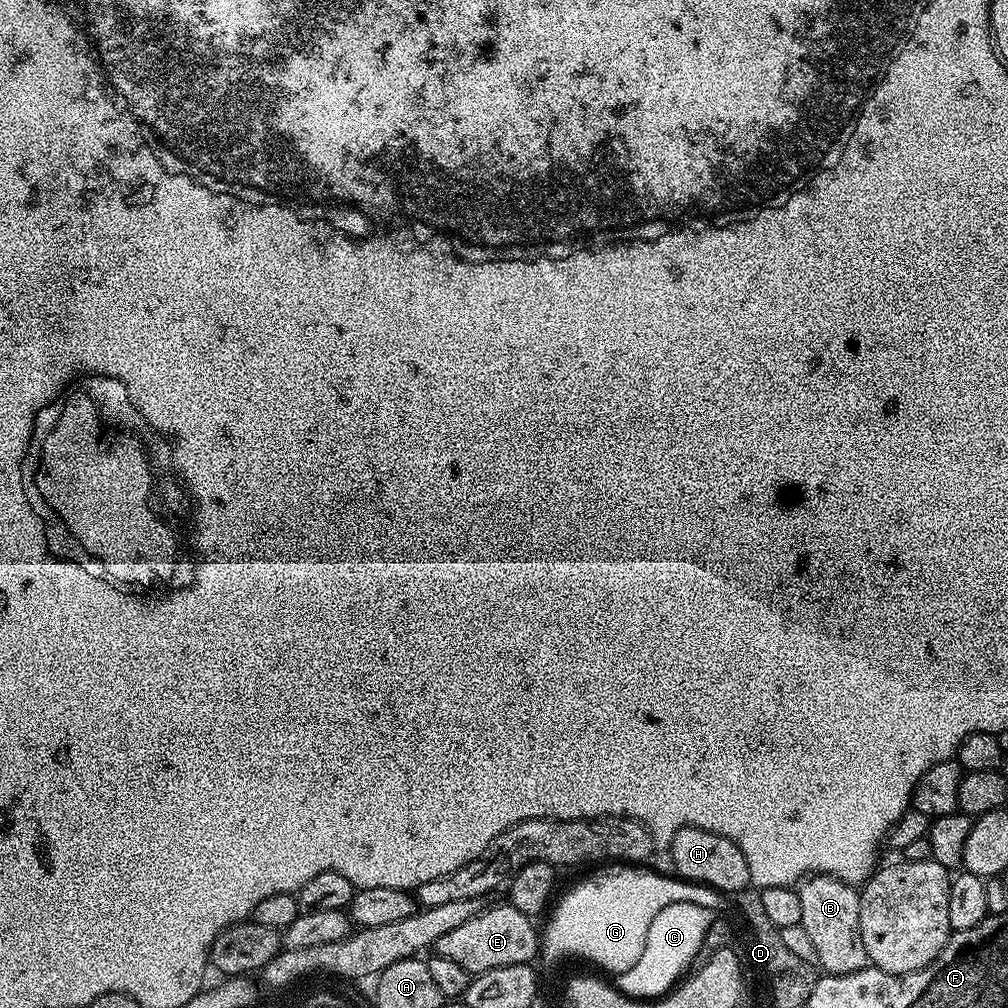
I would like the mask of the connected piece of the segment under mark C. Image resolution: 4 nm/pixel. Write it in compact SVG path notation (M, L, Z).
M700 902L662 909L657 914L656 924L651 928L648 948L645 949L640 964L618 976L620 991L637 999L657 999L667 995L683 977L682 972L693 965L696 954L701 948L702 939L706 936L706 930L712 925L713 919L713 911Z

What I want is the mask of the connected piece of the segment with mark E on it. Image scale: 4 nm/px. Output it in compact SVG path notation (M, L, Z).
M501 903L501 908L485 907L470 922L462 922L455 930L450 930L450 934L445 934L438 938L434 945L435 955L450 958L450 962L458 962L458 966L465 968L470 974L479 974L486 970L494 970L498 966L514 966L515 964L532 964L538 956L538 928L534 925L533 917L522 914L511 904Z

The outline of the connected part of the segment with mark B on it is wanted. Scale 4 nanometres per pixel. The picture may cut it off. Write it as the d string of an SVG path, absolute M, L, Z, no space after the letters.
M812 874L800 882L797 892L802 904L800 923L814 943L819 967L829 975L838 976L867 967L861 936L859 891L836 877Z

